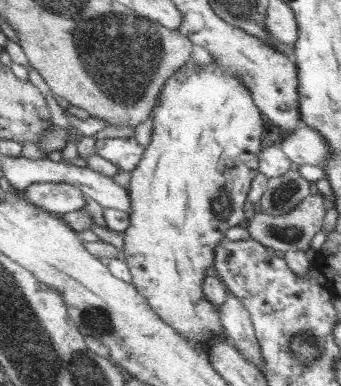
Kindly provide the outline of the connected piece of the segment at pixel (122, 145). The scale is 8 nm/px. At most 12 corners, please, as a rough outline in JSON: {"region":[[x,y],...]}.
{"region":[[134,137],[97,139],[101,157],[129,173],[145,151]]}

